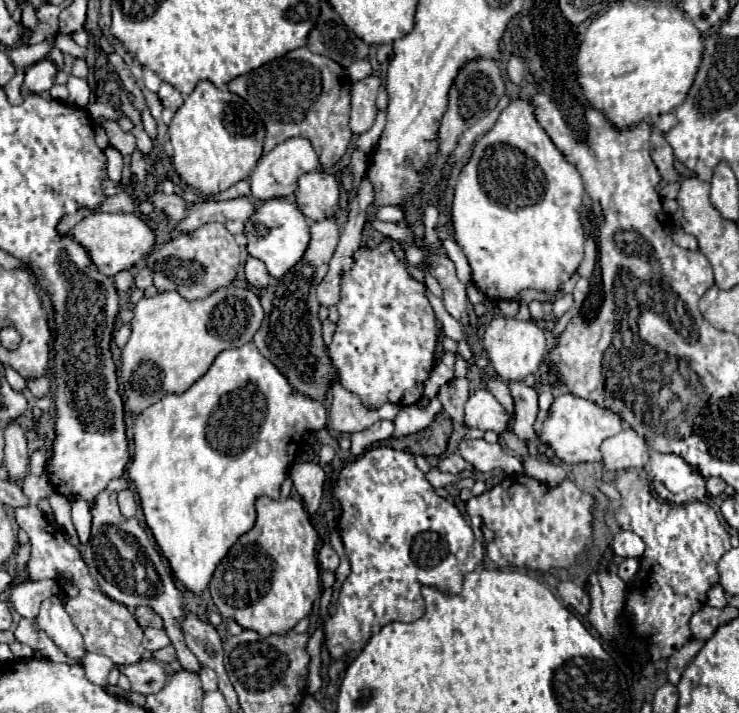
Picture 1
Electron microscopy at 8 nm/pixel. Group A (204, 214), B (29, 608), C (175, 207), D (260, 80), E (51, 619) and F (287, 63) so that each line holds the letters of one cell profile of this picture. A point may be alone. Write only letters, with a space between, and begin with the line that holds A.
A
B
C
D F
E

